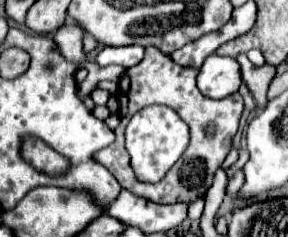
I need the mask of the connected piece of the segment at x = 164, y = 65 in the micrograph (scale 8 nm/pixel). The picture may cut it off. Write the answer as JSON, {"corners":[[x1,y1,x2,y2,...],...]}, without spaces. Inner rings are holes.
{"corners":[[147,47,143,61,137,63,135,67,127,69,119,81,117,99,119,99,121,125,115,129,117,139,109,147,101,149,99,155,95,155,95,159,113,173,113,177,119,181,121,187,125,187,127,191,131,191,139,197,145,197,153,203,159,203,159,205,177,203,177,201,195,201,201,195,205,195,205,191,209,189,209,185,213,181,213,173,217,171,217,167,221,167,221,163,225,161,225,157,231,149,231,141,233,141,233,135,237,133,239,119,243,113,243,97,239,93,233,93,219,101,209,99,199,93,199,89,195,85,195,77,197,77,197,69,181,67,169,55,161,53,157,47],[153,103,169,105,171,109,177,111,177,115,191,129,191,145,187,147,183,157,171,167,171,171,161,181,143,183,135,177,135,173,129,165,129,155,123,147,123,139,125,139,125,127,127,127,129,119,139,109,153,105]]}

